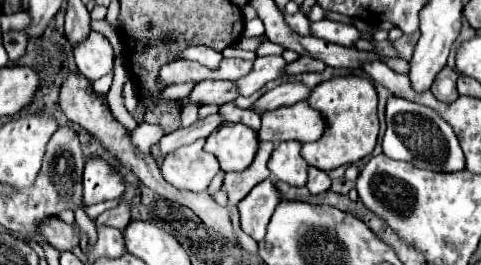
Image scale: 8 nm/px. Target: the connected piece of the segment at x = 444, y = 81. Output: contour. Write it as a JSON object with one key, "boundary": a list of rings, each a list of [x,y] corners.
{"boundary":[[[443,66],[443,70],[435,76],[435,86],[431,86],[431,92],[435,94],[435,98],[441,102],[453,102],[459,96],[457,78],[459,78],[459,74],[453,68]]]}

